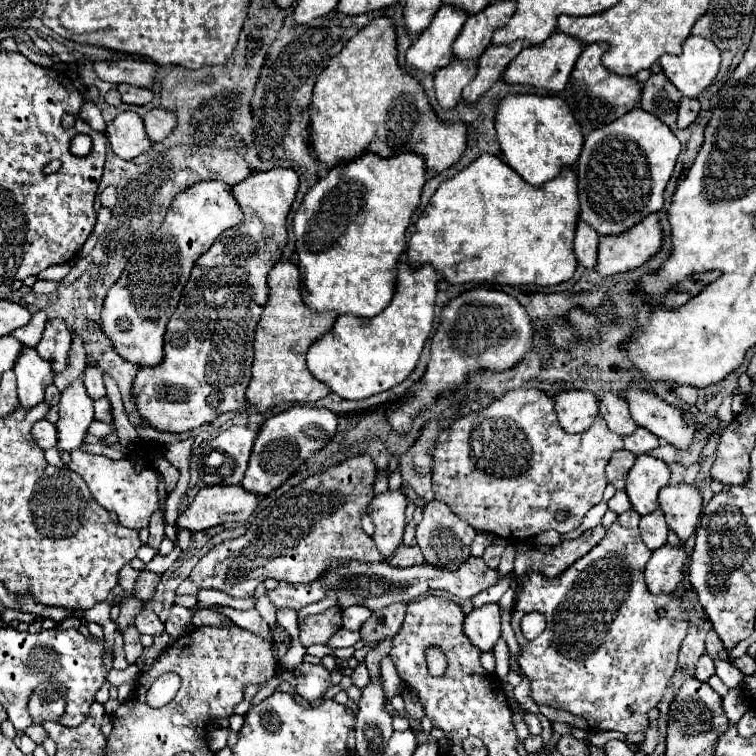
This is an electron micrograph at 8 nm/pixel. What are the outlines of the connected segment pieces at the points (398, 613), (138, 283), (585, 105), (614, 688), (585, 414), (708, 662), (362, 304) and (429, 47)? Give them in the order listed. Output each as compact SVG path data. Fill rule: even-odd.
M390 604L386 608L374 612L360 628L362 640L366 640L366 644L370 644L370 642L382 642L384 638L394 636L404 622L404 614L406 614L404 604Z
M220 180L196 182L172 200L162 226L130 256L122 276L112 284L104 300L102 332L112 340L120 356L136 366L156 366L162 362L166 324L178 306L190 270L214 240L240 220L242 208L234 200L232 188Z
M608 44L584 46L584 52L576 60L566 88L560 92L560 96L570 106L576 122L582 126L584 134L590 134L594 128L608 124L608 122L624 116L632 108L640 106L642 86L638 84L638 80L634 76L618 76L602 64L602 54L606 52L606 48L608 48Z
M634 510L620 514L600 544L556 578L528 572L512 610L512 628L520 646L518 664L530 678L530 698L538 706L546 704L584 718L592 726L590 730L618 730L622 734L648 730L648 712L662 700L678 668L680 642L690 626L690 606L682 598L654 596L646 588L644 566L652 552L642 544L638 520ZM530 612L546 616L546 628L536 640L526 640L520 632L520 620Z
M584 390L558 392L554 396L554 404L560 426L570 434L588 430L598 416L598 400Z
M704 654L704 656L698 660L698 664L696 664L696 678L698 678L700 682L706 682L712 674L714 674L714 660Z
M414 152L380 158L372 154L358 156L346 164L336 164L304 196L294 216L298 268L302 274L302 298L314 312L336 312L356 316L376 316L392 300L396 286L396 264L406 248L406 230L420 204L422 188L428 180L426 162Z
M442 4L430 26L410 46L406 62L426 74L444 68L454 58L452 42L460 34L466 18L468 16L462 16L462 12L454 12L454 8Z

